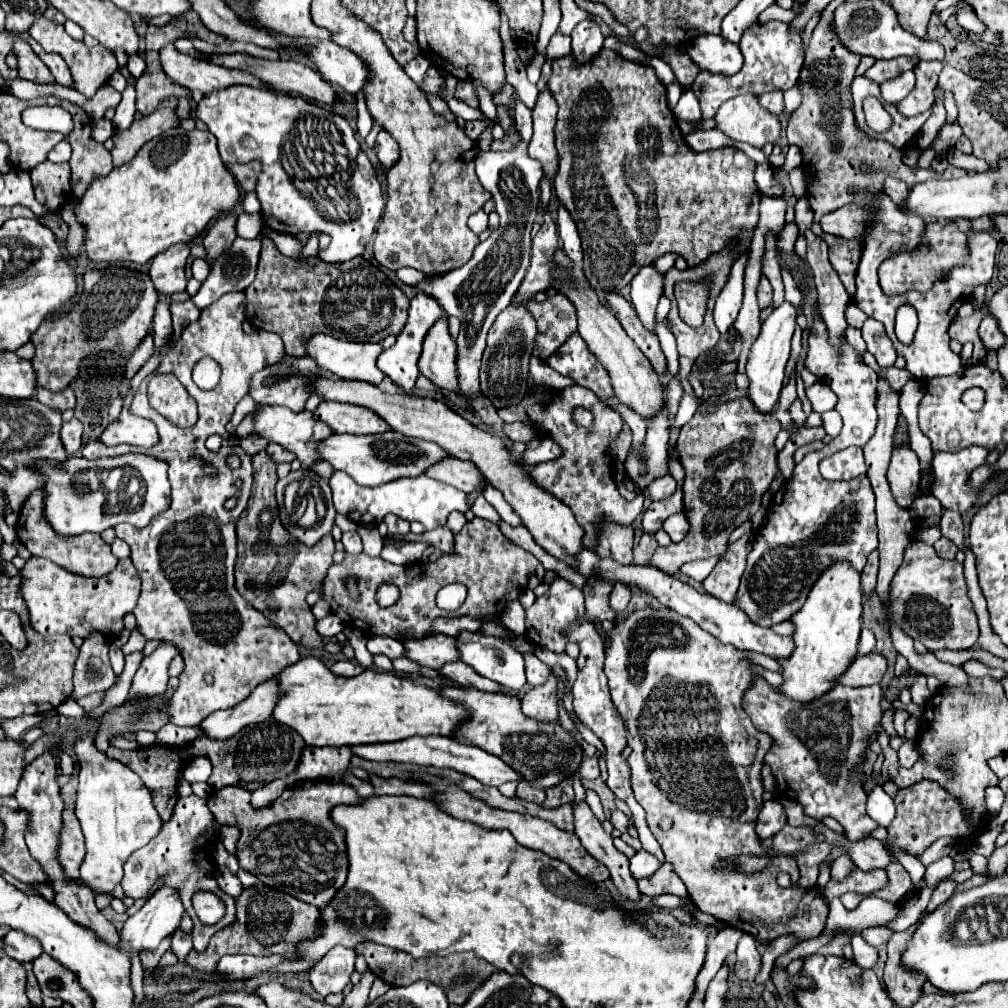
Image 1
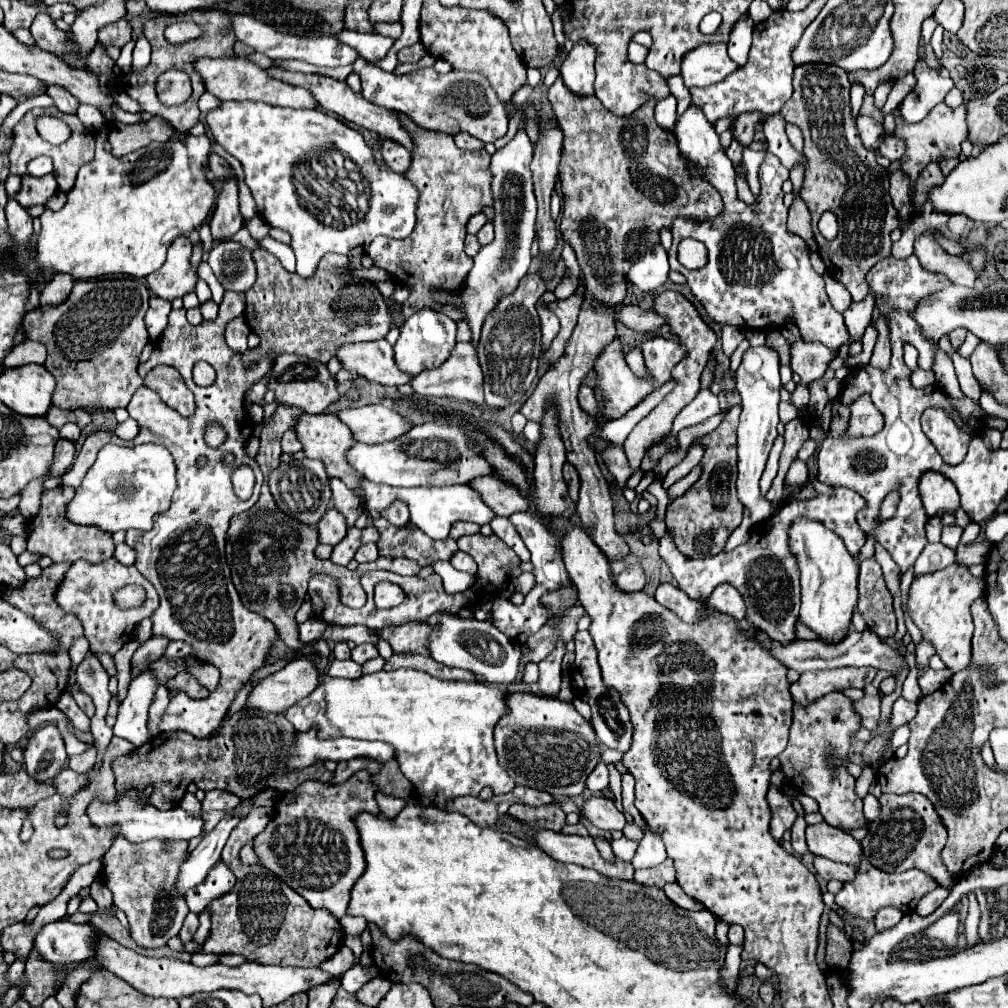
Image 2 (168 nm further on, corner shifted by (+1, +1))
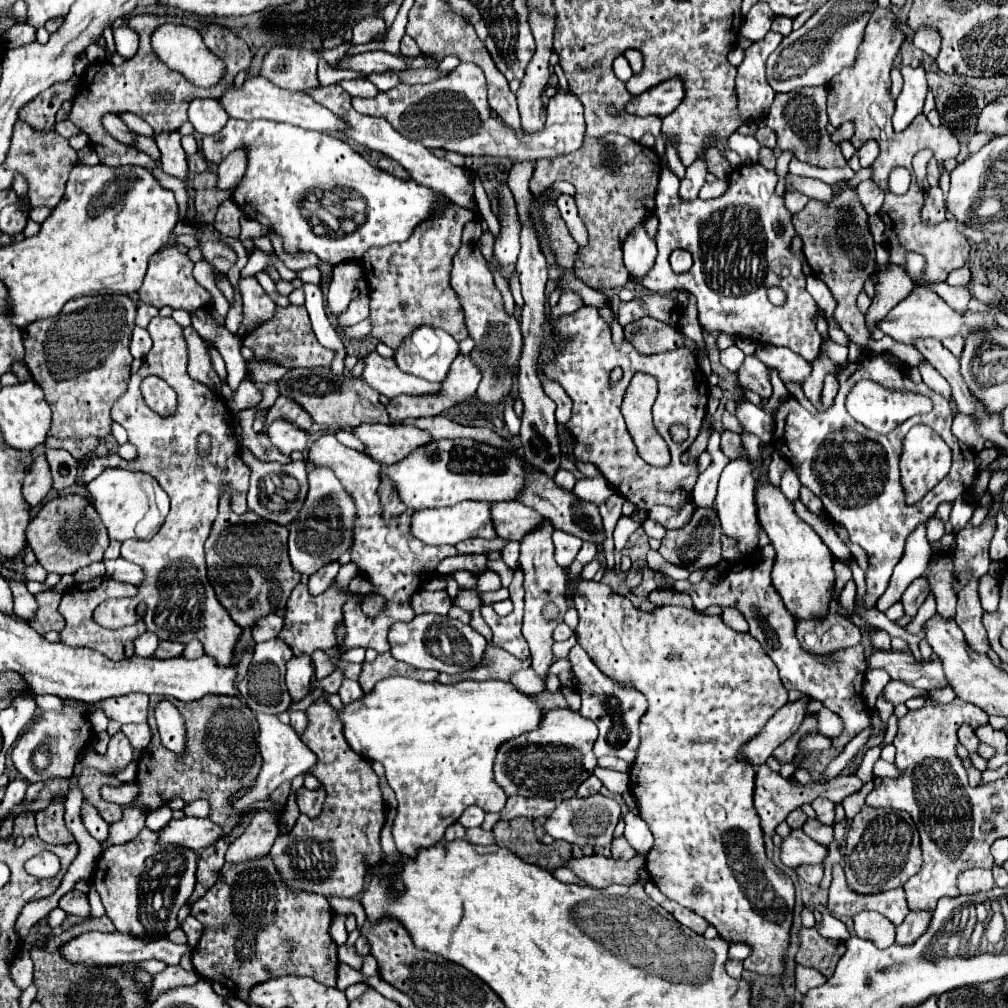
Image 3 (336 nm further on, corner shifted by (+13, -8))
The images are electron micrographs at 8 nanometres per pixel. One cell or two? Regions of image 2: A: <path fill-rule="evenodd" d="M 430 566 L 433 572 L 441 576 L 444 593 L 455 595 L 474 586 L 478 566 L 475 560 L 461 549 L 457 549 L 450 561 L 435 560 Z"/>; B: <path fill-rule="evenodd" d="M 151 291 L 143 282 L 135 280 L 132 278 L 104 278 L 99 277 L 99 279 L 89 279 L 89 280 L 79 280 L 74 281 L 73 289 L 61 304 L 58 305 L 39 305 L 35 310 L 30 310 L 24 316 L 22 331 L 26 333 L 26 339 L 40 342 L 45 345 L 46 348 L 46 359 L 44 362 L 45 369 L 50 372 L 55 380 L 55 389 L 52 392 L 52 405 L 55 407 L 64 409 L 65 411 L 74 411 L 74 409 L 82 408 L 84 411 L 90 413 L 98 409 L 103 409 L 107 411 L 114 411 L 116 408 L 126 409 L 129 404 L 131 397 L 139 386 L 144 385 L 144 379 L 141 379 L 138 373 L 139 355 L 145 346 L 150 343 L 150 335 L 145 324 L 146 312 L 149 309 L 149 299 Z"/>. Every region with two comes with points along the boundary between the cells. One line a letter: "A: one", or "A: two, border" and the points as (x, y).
A: two, border (450, 561), (457, 569), (474, 576)
B: one

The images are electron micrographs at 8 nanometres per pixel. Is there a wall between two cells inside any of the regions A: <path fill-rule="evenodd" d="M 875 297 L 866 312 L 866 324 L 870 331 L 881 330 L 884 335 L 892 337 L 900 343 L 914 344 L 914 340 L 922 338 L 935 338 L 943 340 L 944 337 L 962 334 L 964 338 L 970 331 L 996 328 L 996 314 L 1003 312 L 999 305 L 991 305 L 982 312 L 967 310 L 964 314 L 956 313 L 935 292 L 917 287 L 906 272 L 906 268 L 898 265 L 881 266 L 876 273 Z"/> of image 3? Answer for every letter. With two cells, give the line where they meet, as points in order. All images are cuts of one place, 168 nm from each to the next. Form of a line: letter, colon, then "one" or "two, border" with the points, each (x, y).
A: two, border (916, 286), (875, 324), (877, 329)

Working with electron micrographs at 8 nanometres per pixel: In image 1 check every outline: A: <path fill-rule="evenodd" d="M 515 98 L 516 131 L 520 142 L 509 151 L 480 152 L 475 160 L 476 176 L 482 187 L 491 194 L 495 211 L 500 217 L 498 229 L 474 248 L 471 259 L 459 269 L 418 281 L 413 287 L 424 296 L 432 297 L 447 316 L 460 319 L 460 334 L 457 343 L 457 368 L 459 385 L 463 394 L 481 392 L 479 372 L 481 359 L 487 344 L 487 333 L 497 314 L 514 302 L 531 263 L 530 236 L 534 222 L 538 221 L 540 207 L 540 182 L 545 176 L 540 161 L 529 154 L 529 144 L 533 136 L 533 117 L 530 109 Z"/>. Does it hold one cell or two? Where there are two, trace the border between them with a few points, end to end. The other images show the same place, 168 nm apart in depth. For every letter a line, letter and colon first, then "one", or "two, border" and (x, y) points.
A: one

